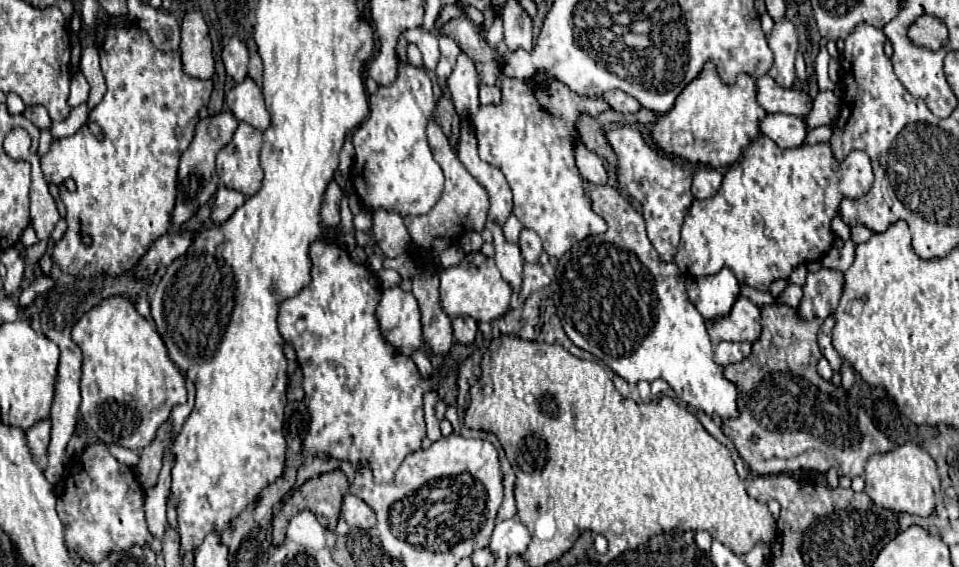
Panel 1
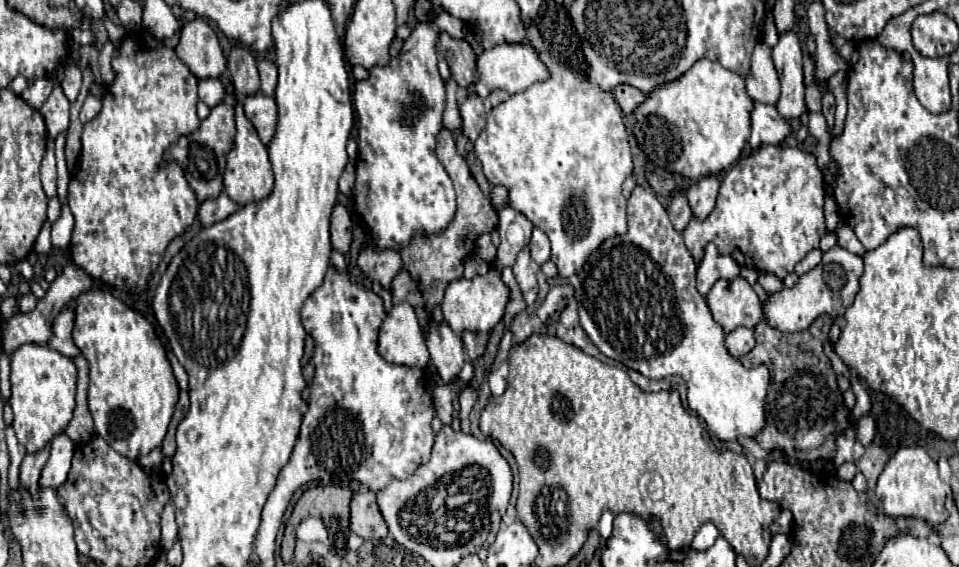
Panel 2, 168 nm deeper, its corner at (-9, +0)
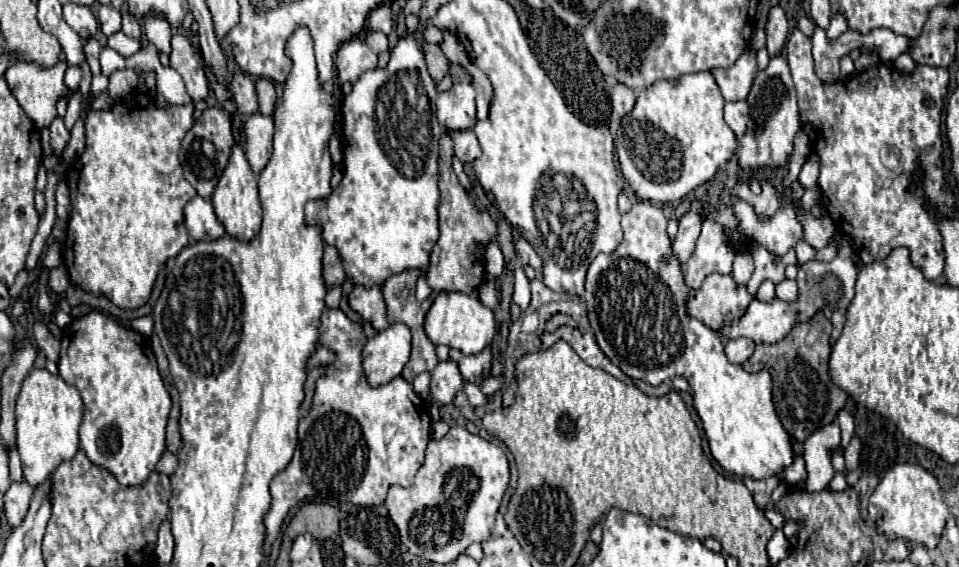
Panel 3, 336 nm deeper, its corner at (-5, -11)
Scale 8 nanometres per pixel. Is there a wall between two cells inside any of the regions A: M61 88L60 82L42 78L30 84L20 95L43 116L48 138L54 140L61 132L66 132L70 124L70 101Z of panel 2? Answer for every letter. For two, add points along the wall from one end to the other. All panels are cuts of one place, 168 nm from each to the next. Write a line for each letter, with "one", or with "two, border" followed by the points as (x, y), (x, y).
A: two, border (53, 82), (50, 92), (38, 110)

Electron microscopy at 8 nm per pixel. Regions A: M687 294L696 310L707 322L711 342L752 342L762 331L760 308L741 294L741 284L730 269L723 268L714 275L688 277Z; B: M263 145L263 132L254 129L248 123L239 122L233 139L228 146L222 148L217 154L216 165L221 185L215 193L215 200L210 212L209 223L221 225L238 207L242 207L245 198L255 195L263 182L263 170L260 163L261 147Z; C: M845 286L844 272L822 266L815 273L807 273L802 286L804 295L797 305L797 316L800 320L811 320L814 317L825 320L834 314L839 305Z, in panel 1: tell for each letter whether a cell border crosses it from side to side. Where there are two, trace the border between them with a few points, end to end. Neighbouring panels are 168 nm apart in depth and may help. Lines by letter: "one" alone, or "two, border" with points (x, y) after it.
A: two, border (740, 294), (733, 301), (727, 314), (714, 318), (707, 324)
B: two, border (221, 184), (234, 188), (245, 197)
C: one

